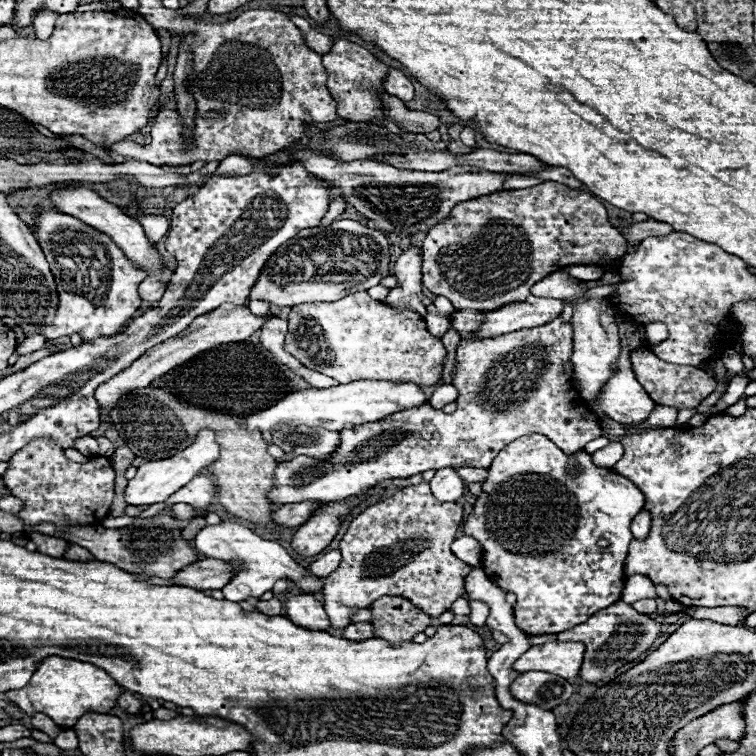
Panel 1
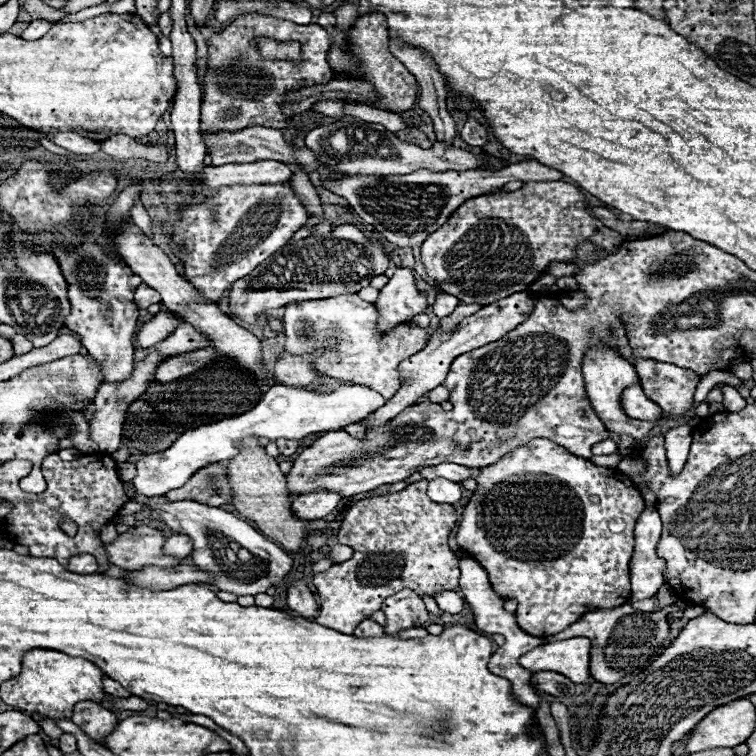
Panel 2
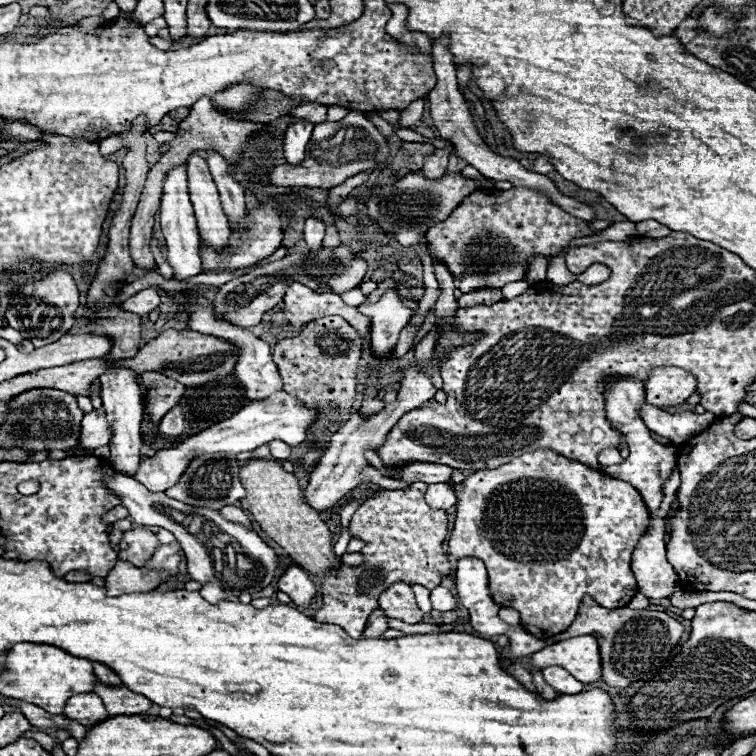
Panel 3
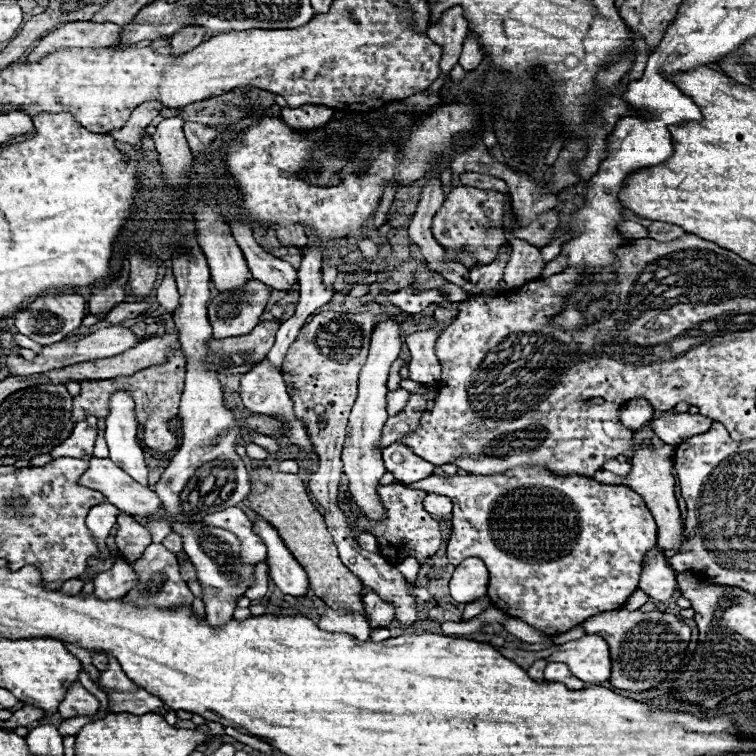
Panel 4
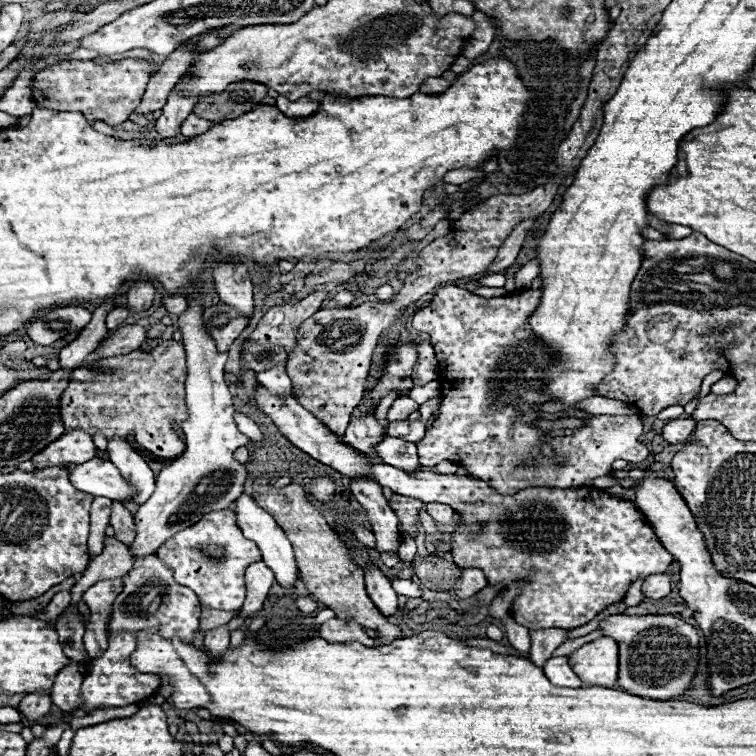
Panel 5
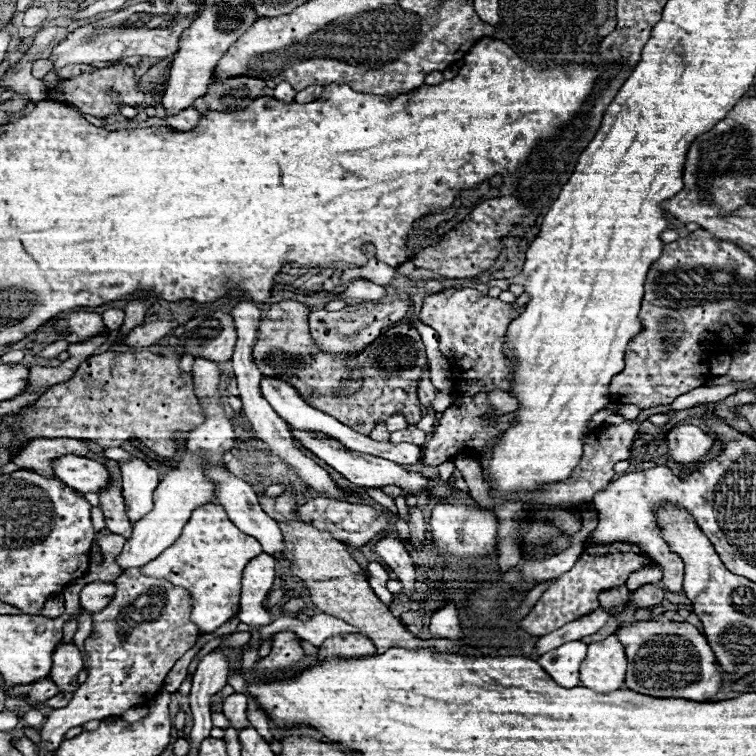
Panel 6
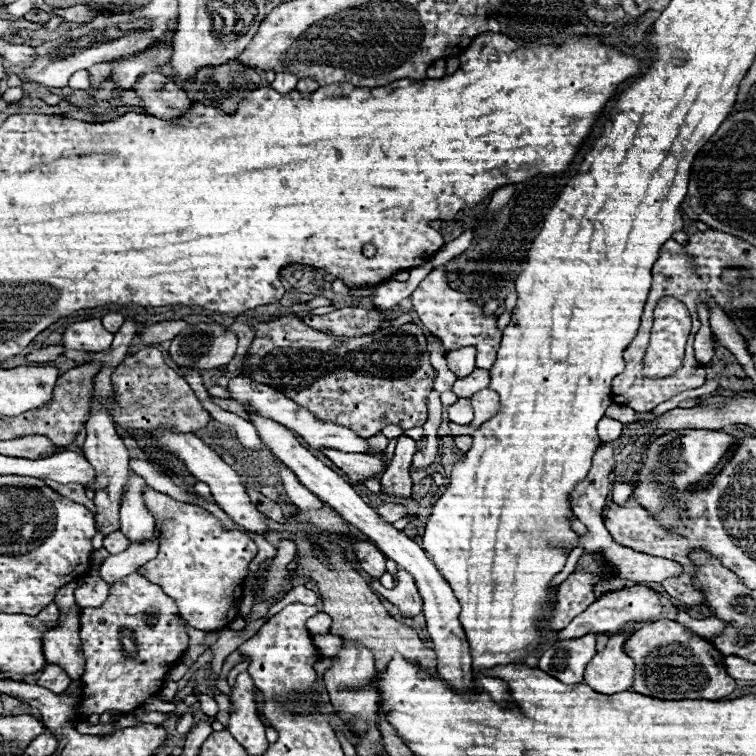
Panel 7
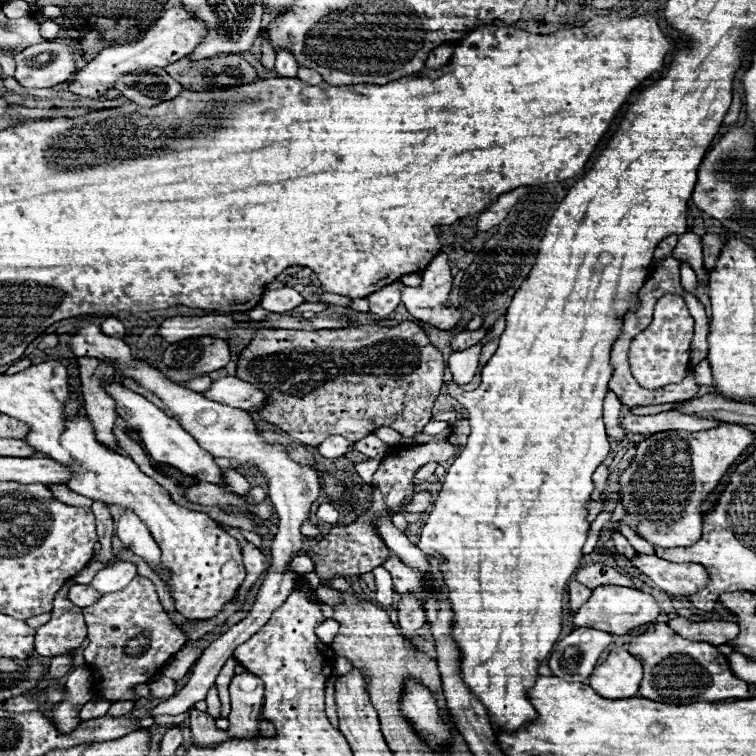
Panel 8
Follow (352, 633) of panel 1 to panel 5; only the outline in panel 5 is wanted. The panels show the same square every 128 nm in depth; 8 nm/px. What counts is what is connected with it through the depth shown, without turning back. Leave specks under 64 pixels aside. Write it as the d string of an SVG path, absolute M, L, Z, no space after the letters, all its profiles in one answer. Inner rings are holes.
M368 566L364 574L366 574L366 590L372 602L384 616L392 616L398 610L398 594L392 590L390 580L376 566Z

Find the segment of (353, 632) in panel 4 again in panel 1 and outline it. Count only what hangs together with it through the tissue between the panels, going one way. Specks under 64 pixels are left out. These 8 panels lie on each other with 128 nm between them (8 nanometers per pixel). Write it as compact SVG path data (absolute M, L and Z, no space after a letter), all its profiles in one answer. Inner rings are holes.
M426 482L408 486L358 514L340 540L340 566L322 578L330 628L344 630L352 624L346 618L346 608L356 612L372 606L382 596L404 596L428 616L446 612L454 600L464 596L464 578L470 572L470 566L450 552L460 522L462 506L458 502L438 502Z

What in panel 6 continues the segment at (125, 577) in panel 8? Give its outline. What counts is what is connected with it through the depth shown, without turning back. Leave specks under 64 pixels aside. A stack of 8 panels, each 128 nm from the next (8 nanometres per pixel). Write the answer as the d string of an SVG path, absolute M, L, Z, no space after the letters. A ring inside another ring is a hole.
M196 360L194 362L194 392L200 398L200 404L202 404L204 414L206 414L206 422L200 424L198 428L194 428L188 434L186 454L180 460L178 468L168 472L164 476L164 480L158 484L156 494L154 494L152 514L146 514L140 522L136 522L132 536L126 540L124 550L116 558L116 564L122 570L144 566L146 562L160 556L168 546L172 546L176 542L176 538L180 536L182 526L188 522L192 510L196 506L204 506L204 504L210 504L214 500L214 484L204 476L206 462L222 464L222 454L226 450L234 448L232 444L236 440L234 428L232 428L230 420L224 416L224 410L222 410L222 404L220 404L218 384L220 384L218 364L208 362L208 360Z

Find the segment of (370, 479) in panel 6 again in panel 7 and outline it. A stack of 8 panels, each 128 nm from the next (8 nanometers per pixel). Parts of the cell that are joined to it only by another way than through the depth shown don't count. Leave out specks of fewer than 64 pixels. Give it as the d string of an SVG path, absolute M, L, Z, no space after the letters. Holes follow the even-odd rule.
M324 450L324 454L354 482L360 482L364 478L372 478L380 472L384 472L382 460L374 454L346 454L340 450Z

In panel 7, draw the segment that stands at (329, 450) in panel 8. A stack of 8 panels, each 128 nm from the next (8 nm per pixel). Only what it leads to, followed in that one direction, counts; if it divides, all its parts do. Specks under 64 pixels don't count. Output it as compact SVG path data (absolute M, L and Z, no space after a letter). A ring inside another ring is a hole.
M236 376L236 378L230 378L226 390L230 392L230 398L234 402L238 402L240 406L248 406L252 408L256 414L262 414L264 418L274 418L276 422L284 424L286 428L294 430L298 436L302 436L312 448L316 450L342 450L342 452L354 452L354 454L364 454L364 452L370 452L368 450L368 444L364 438L358 438L352 430L344 428L344 426L336 426L336 424L330 424L330 422L322 422L318 418L314 418L308 410L300 408L296 402L292 402L290 398L286 398L284 394L276 392L274 388L266 386L266 384L256 384L244 376Z

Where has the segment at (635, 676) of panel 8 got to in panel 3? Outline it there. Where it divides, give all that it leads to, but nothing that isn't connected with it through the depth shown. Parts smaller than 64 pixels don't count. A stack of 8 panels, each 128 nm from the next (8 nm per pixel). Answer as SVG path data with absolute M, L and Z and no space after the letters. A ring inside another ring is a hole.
M576 636L542 648L530 656L534 668L562 666L576 680L592 684L602 678L602 660L598 640L594 636Z

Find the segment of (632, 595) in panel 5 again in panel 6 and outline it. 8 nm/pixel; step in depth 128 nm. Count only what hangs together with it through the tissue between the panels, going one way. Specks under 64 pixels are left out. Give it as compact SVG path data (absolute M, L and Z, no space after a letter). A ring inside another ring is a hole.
M652 564L652 566L644 566L644 570L638 570L636 574L630 574L626 586L630 588L630 592L634 592L644 584L656 584L658 580L662 580L662 568L656 568Z

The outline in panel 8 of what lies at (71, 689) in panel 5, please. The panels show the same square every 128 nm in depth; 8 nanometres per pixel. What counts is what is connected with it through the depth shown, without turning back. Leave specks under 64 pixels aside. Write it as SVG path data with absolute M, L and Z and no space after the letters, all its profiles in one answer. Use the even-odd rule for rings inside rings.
M60 590L54 598L54 610L50 620L36 630L34 650L40 656L58 656L74 652L86 638L86 622L82 610L66 598L66 590Z

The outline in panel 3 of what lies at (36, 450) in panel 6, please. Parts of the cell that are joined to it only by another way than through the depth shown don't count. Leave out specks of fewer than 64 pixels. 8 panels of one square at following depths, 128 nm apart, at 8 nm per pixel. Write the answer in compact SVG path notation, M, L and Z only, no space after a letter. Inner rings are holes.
M104 408L100 410L92 410L90 414L84 414L82 418L82 432L80 432L80 442L76 446L76 450L70 450L68 456L72 454L84 454L86 450L94 450L98 446L106 446L110 442L112 430L106 422L106 414Z

